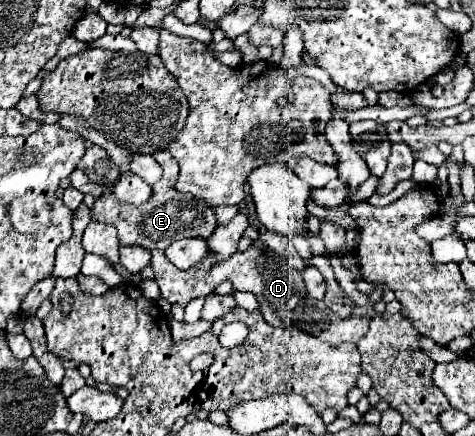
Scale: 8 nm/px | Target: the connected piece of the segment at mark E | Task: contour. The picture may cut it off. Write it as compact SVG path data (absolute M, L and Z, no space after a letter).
M168 150L154 152L152 156L162 166L164 174L152 186L150 200L140 204L140 206L128 206L128 204L122 204L112 192L108 192L96 200L94 210L92 210L92 218L96 222L116 226L120 244L128 244L128 246L136 244L136 246L144 246L148 250L152 250L152 248L164 250L174 240L182 240L182 238L204 238L204 240L208 240L210 234L214 232L214 228L218 226L214 208L210 208L204 200L198 200L190 194L180 194L174 188L174 184L178 180L178 164Z

